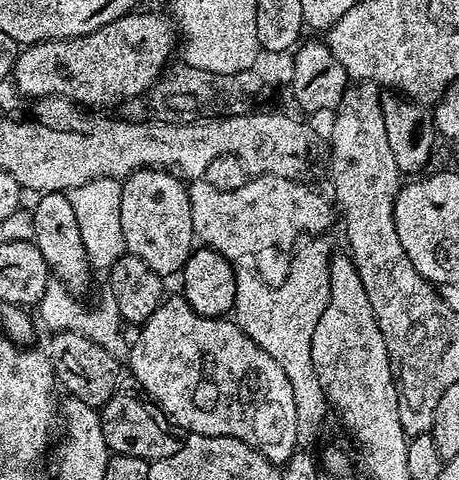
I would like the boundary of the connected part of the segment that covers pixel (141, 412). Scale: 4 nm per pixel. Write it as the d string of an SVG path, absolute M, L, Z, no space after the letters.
M117 388L116 393L110 395L108 402L98 410L102 439L106 439L109 454L134 455L149 463L174 455L174 451L178 451L182 444L181 430L177 429L176 424L160 410L159 405L139 388L124 388Z

